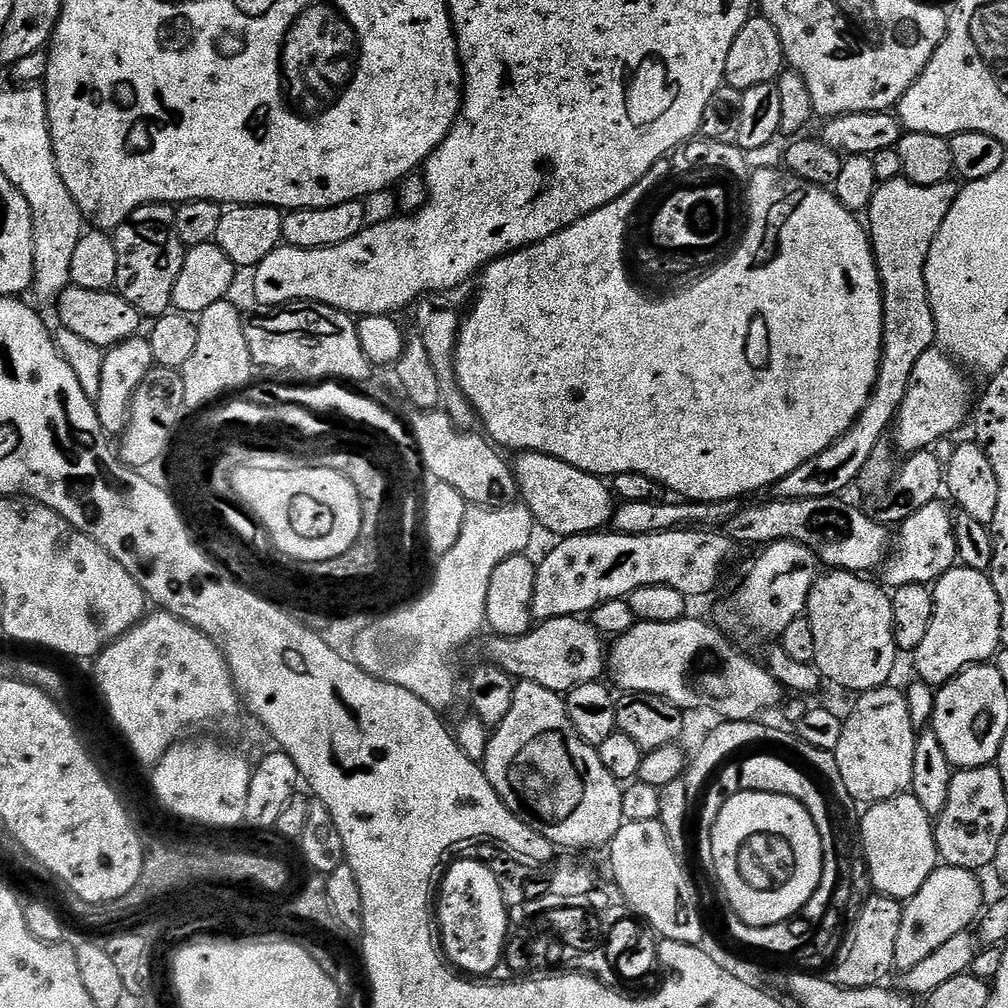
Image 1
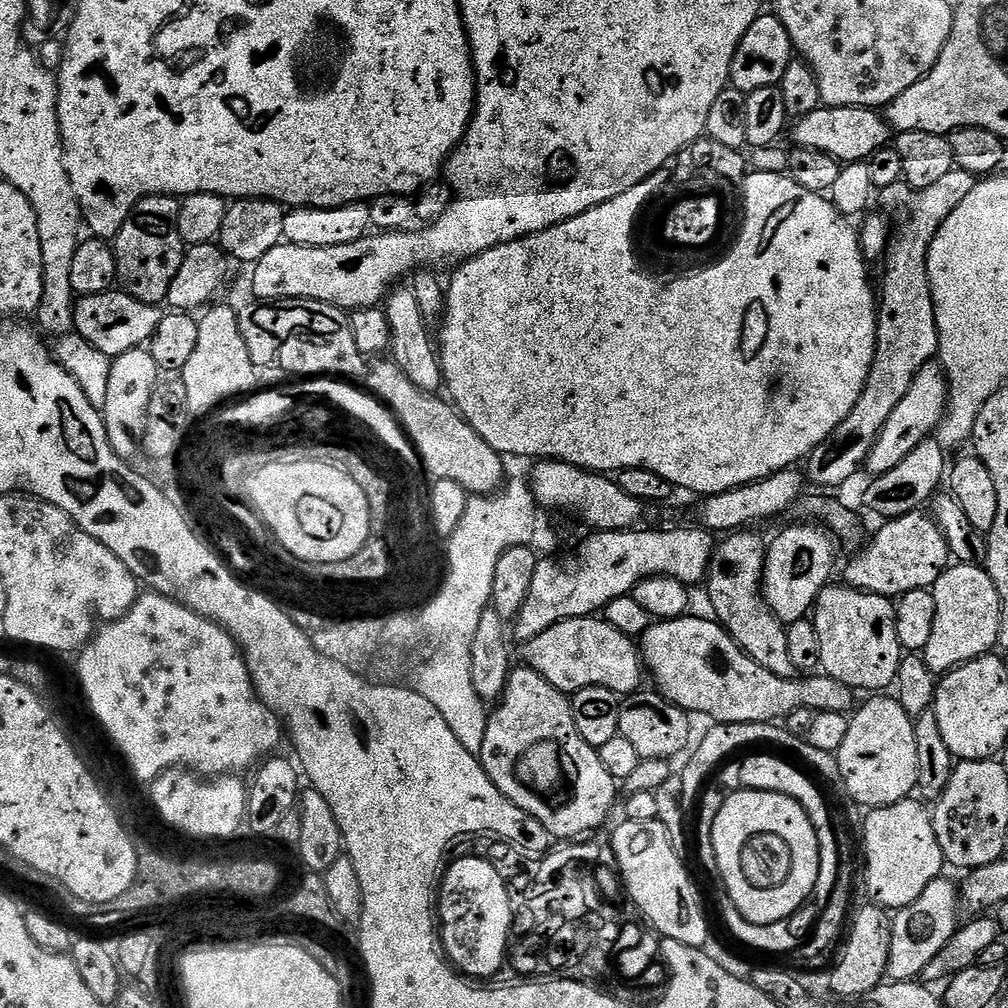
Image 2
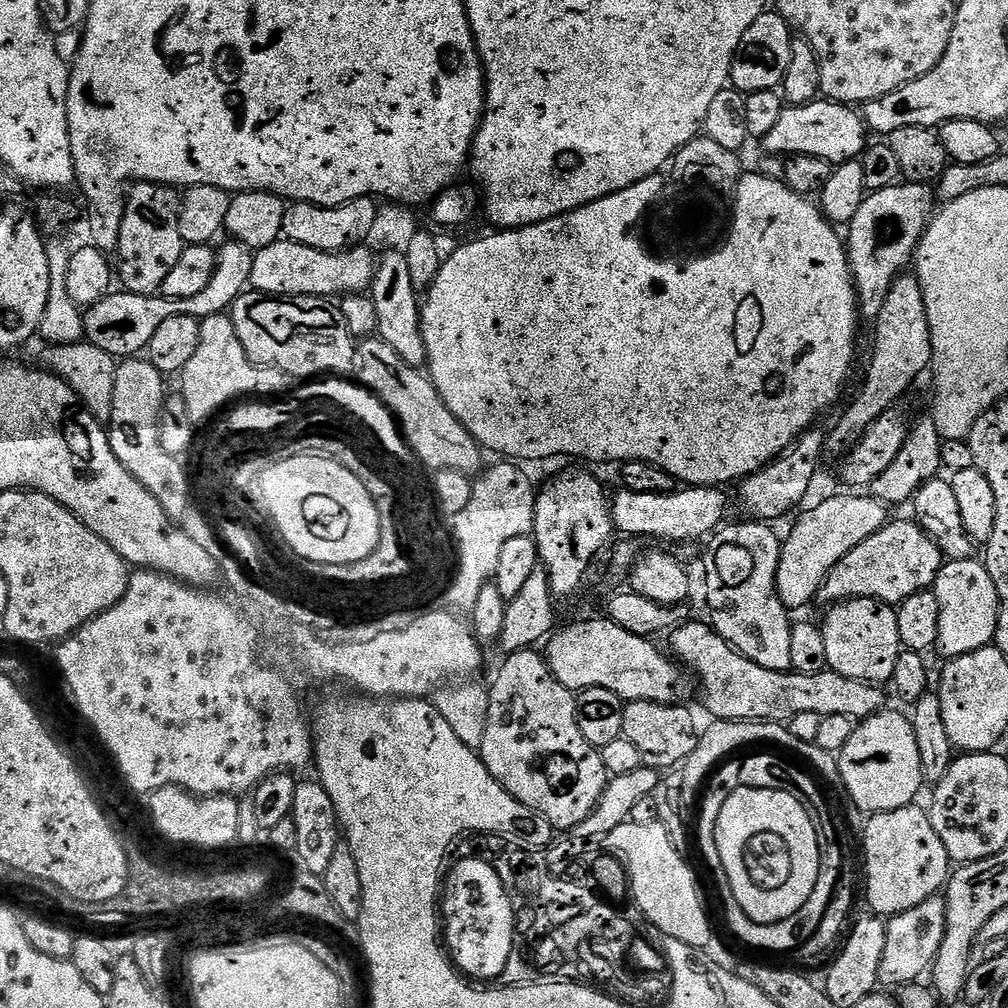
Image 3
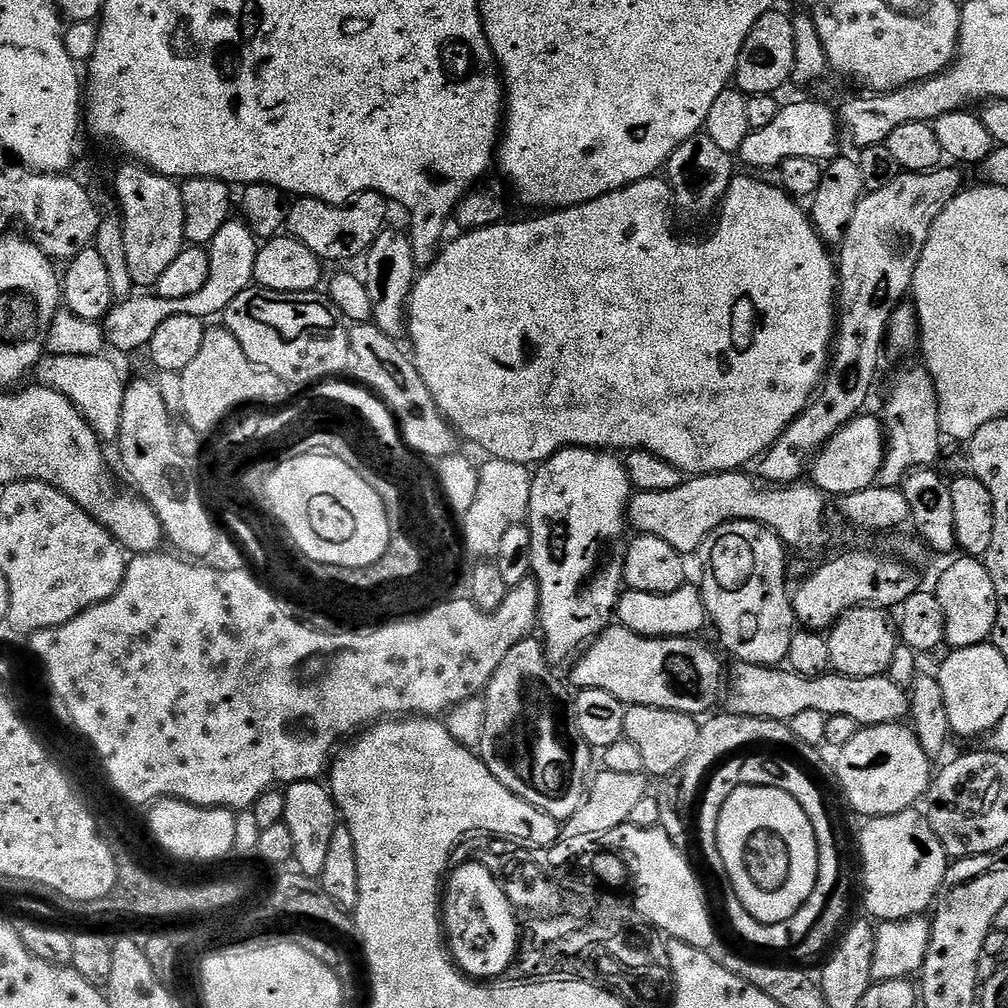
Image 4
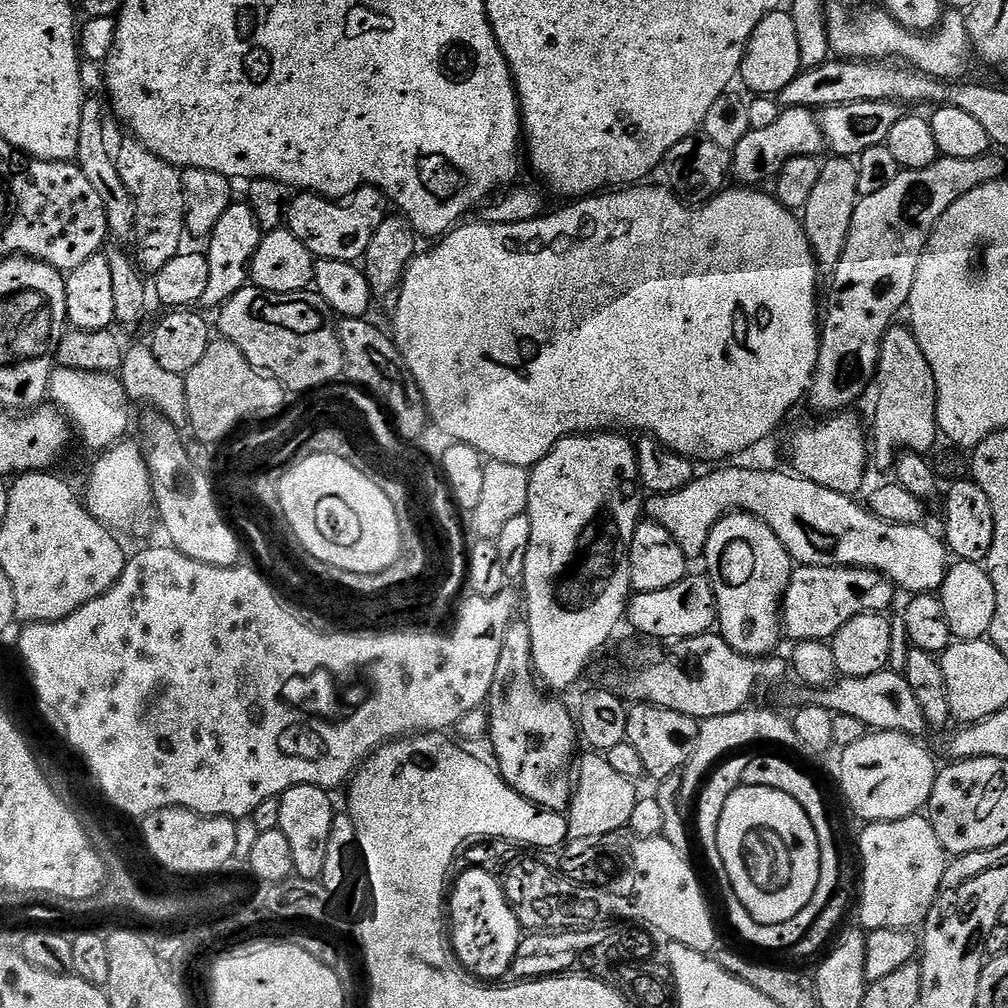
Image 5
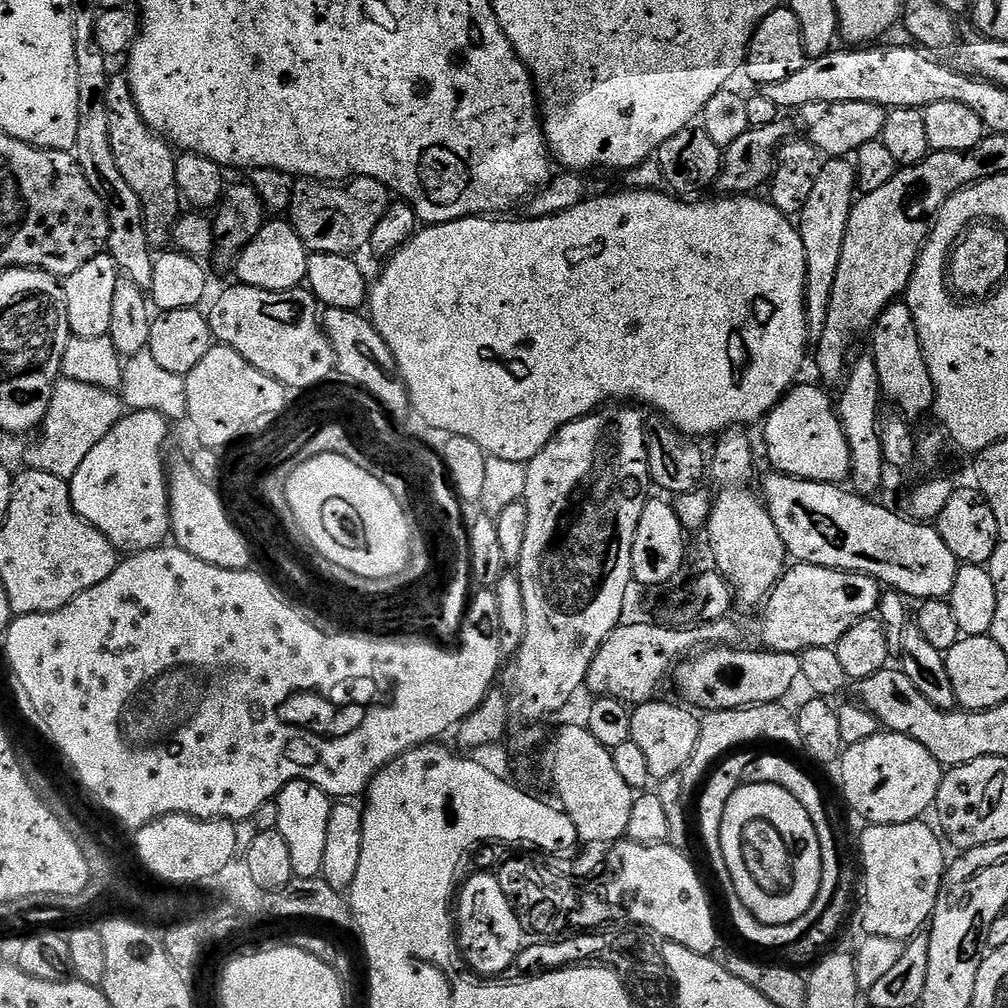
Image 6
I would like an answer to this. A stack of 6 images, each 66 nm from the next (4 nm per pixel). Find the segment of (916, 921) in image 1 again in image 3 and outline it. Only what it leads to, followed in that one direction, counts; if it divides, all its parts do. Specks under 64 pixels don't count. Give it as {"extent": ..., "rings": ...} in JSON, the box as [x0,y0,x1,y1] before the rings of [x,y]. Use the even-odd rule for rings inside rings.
{"extent":[878,898,946,990],"rings":[[[933,898],[891,917],[887,921],[886,950],[878,965],[878,985],[888,990],[899,990],[905,984],[919,981],[936,961],[942,938],[946,934],[946,906],[943,899]]]}

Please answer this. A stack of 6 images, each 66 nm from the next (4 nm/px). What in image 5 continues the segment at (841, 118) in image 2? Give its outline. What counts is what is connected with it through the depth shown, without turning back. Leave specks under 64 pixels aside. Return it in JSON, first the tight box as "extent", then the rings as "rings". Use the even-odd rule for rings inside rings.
{"extent":[731,108,825,186],"rings":[[[784,108],[778,119],[772,125],[762,130],[752,130],[738,142],[736,148],[731,149],[732,171],[731,179],[740,186],[760,186],[763,180],[771,181],[775,178],[782,166],[790,162],[795,156],[821,155],[825,151],[824,135],[820,125],[820,117],[810,108]]]}

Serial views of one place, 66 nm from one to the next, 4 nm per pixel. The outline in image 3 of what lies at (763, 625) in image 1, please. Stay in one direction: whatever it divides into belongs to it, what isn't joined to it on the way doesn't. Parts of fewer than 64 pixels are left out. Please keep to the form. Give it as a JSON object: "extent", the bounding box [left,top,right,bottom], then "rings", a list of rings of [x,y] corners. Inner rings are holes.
{"extent":[776,494,889,610],"rings":[[[852,494],[856,496],[832,496],[829,500],[821,502],[817,508],[812,508],[796,525],[792,528],[792,533],[783,537],[780,545],[780,561],[776,571],[776,589],[780,595],[781,602],[785,608],[795,610],[804,608],[813,599],[817,599],[820,587],[824,584],[824,579],[830,574],[830,570],[837,564],[846,553],[854,550],[870,534],[878,534],[885,524],[889,523],[889,509],[880,500],[875,500],[870,494]]]}

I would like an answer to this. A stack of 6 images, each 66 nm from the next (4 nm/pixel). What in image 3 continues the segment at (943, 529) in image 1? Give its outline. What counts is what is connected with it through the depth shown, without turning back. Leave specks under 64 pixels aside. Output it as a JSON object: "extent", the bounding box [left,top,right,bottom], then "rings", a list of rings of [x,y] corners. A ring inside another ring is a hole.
{"extent":[818,519,946,606],"rings":[[[915,519],[896,520],[885,524],[878,534],[870,534],[866,542],[854,546],[842,559],[830,570],[830,574],[824,579],[824,584],[818,593],[819,599],[825,600],[825,605],[839,604],[841,600],[857,600],[858,598],[870,598],[880,600],[883,604],[899,606],[903,600],[910,598],[910,594],[927,592],[933,587],[938,578],[939,570],[946,563],[938,546],[918,527]]]}

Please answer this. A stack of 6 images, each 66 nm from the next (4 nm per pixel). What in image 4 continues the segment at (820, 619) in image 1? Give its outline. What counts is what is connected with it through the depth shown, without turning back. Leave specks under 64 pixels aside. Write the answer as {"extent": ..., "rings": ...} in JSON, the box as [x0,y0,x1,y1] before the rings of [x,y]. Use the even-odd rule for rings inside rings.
{"extent":[827,608,898,678],"rings":[[[855,608],[832,625],[827,633],[833,669],[842,676],[870,678],[889,671],[898,645],[898,628],[883,608]]]}

